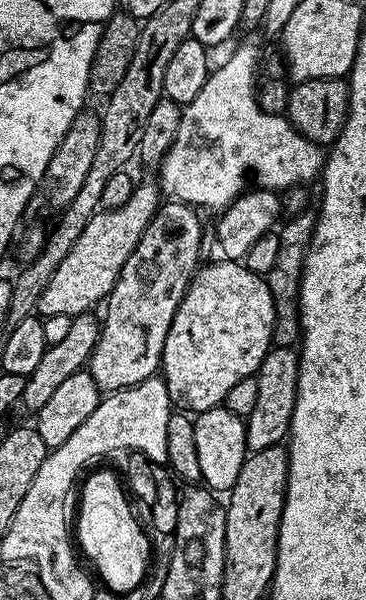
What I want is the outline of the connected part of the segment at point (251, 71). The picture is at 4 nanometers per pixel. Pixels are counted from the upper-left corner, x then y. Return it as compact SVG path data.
M240 43L232 51L232 56L221 65L220 68L213 70L209 74L206 85L202 85L202 93L198 93L198 97L194 97L194 101L190 101L181 110L180 124L178 125L178 137L174 137L174 141L170 145L170 149L164 154L163 159L159 160L160 179L158 178L158 187L161 192L169 200L178 203L187 203L197 209L209 207L213 213L219 213L235 201L239 195L243 195L245 191L253 187L256 189L289 189L299 188L301 185L308 185L312 178L321 174L325 152L322 150L321 144L312 143L306 137L302 137L302 133L298 133L298 129L294 129L294 125L289 123L284 115L275 115L274 113L266 113L258 105L256 100L256 76L258 74L258 64L262 59L261 48L256 48L252 43Z

